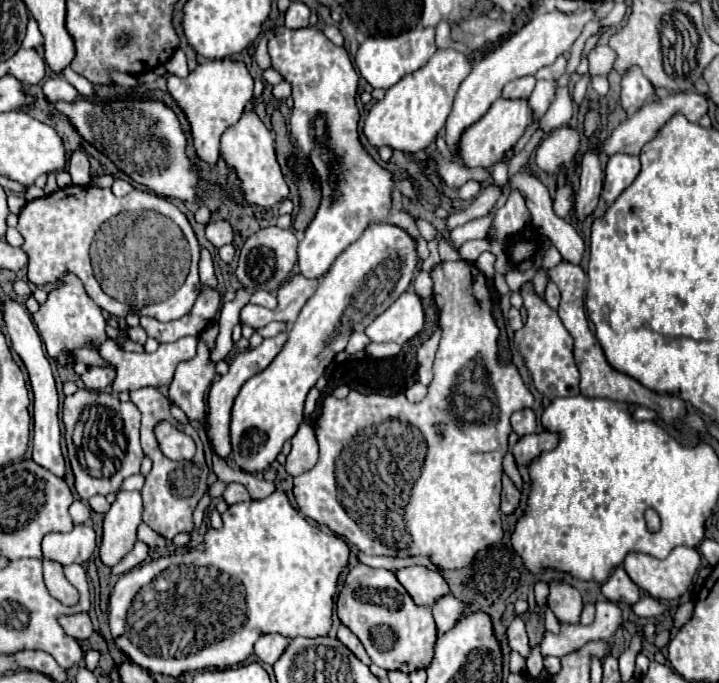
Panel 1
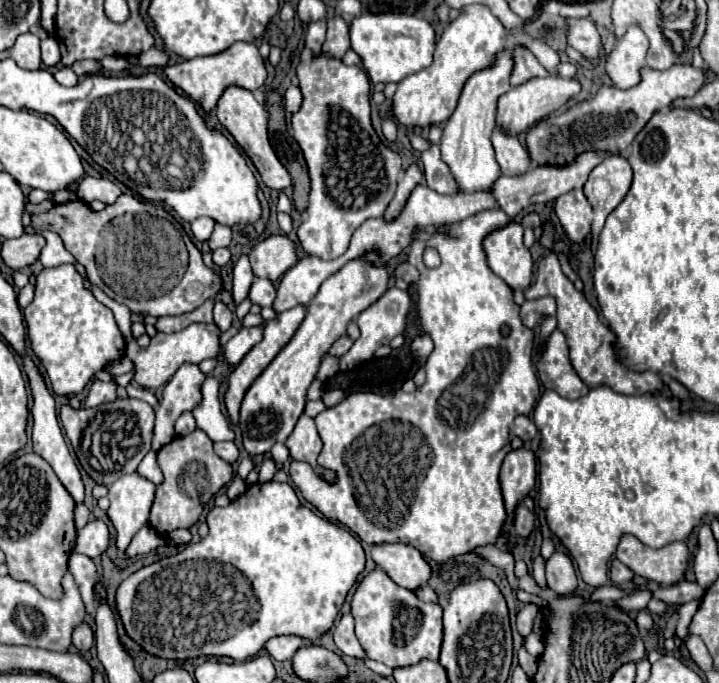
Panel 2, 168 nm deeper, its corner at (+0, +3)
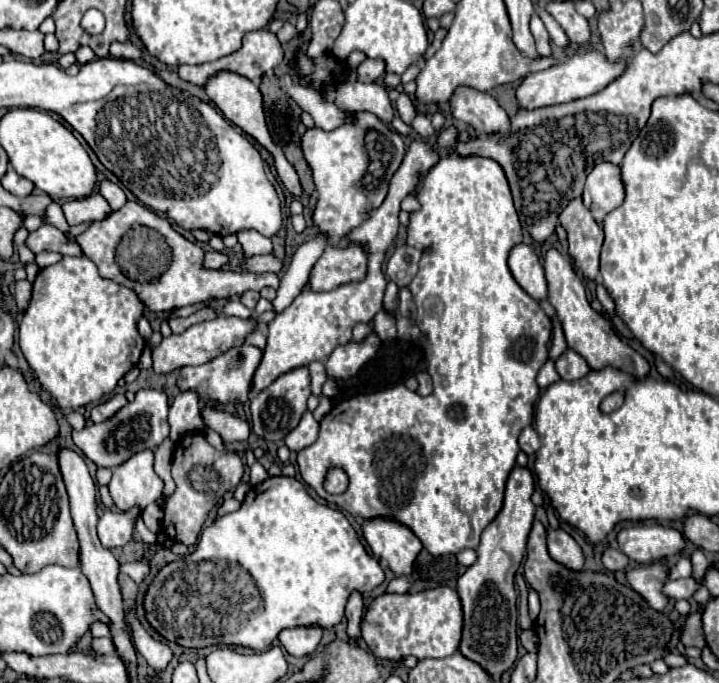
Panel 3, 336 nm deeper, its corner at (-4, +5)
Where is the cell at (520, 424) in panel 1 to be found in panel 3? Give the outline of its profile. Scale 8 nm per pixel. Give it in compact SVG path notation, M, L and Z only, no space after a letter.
M526 427L520 435L520 449L526 453L526 455L534 455L538 449L540 449L542 441L538 437L538 433L534 431L534 427Z

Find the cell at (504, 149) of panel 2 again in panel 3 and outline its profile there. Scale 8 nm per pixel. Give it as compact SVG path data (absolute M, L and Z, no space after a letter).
M456 87L450 99L450 111L460 123L472 125L478 133L510 131L510 119L506 111L488 93L470 87Z

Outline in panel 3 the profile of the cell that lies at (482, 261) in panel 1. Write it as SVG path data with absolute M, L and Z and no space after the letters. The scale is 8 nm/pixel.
M516 245L510 251L508 257L510 271L518 285L536 301L542 301L548 297L546 289L546 279L544 279L544 269L538 261L538 255L528 247L528 245Z

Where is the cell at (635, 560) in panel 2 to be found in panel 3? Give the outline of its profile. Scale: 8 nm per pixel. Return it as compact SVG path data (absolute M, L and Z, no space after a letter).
M638 523L618 531L618 547L628 559L644 565L680 553L684 549L684 537L680 531L660 523Z

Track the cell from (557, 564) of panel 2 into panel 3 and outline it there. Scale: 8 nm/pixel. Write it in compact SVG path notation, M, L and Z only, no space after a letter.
M548 529L548 551L552 559L566 565L568 569L580 571L584 565L584 555L580 545L564 529Z

